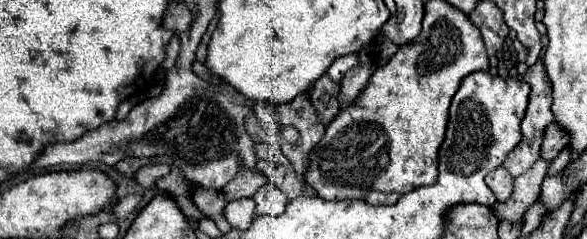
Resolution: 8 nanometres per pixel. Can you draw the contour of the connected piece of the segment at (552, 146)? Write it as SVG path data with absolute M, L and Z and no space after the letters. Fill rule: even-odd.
M551 122L547 128L545 128L545 136L543 136L543 144L541 144L541 158L545 162L551 162L557 158L557 154L565 148L565 144L569 142L567 134L555 124Z

